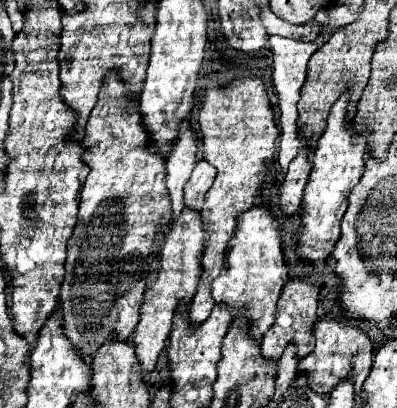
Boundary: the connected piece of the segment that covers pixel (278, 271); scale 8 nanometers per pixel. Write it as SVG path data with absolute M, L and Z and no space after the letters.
M259 204L255 208L245 210L237 218L235 236L229 240L227 248L227 264L221 274L213 280L213 300L225 302L233 310L247 306L247 316L251 320L251 334L261 340L265 330L275 320L275 306L281 296L281 290L287 282L287 264L281 248L279 222L271 214L267 204Z

